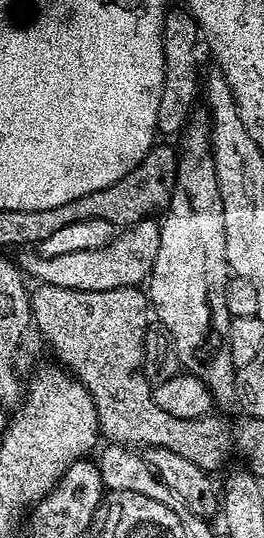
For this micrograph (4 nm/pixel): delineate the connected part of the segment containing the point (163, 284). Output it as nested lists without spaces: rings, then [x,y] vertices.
[[[191,118],[180,132],[181,139],[176,181],[168,210],[160,219],[160,249],[148,280],[148,298],[153,318],[176,341],[179,364],[208,385],[219,408],[230,407],[233,403],[235,406],[240,395],[228,345],[232,316],[228,313],[226,290],[232,272],[224,237],[224,201],[220,201],[220,181],[216,181],[214,153],[210,149],[209,122]]]

